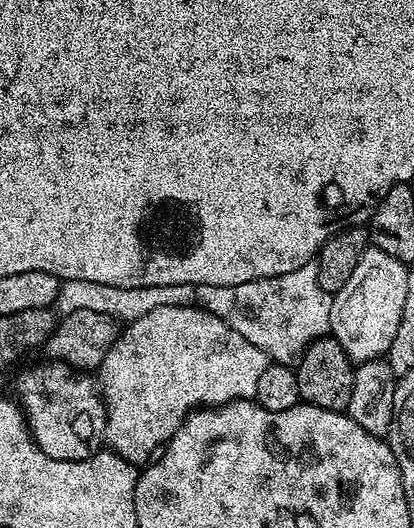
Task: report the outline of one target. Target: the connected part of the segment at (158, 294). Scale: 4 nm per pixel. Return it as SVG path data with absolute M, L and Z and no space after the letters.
M94 280L61 281L55 309L61 315L74 312L98 312L102 316L110 316L117 323L127 324L138 320L138 316L146 316L146 312L154 312L154 308L199 307L204 303L202 300L204 296L198 296L198 292L200 292L200 286L190 284L162 284L150 288L114 288L110 284L94 284Z

